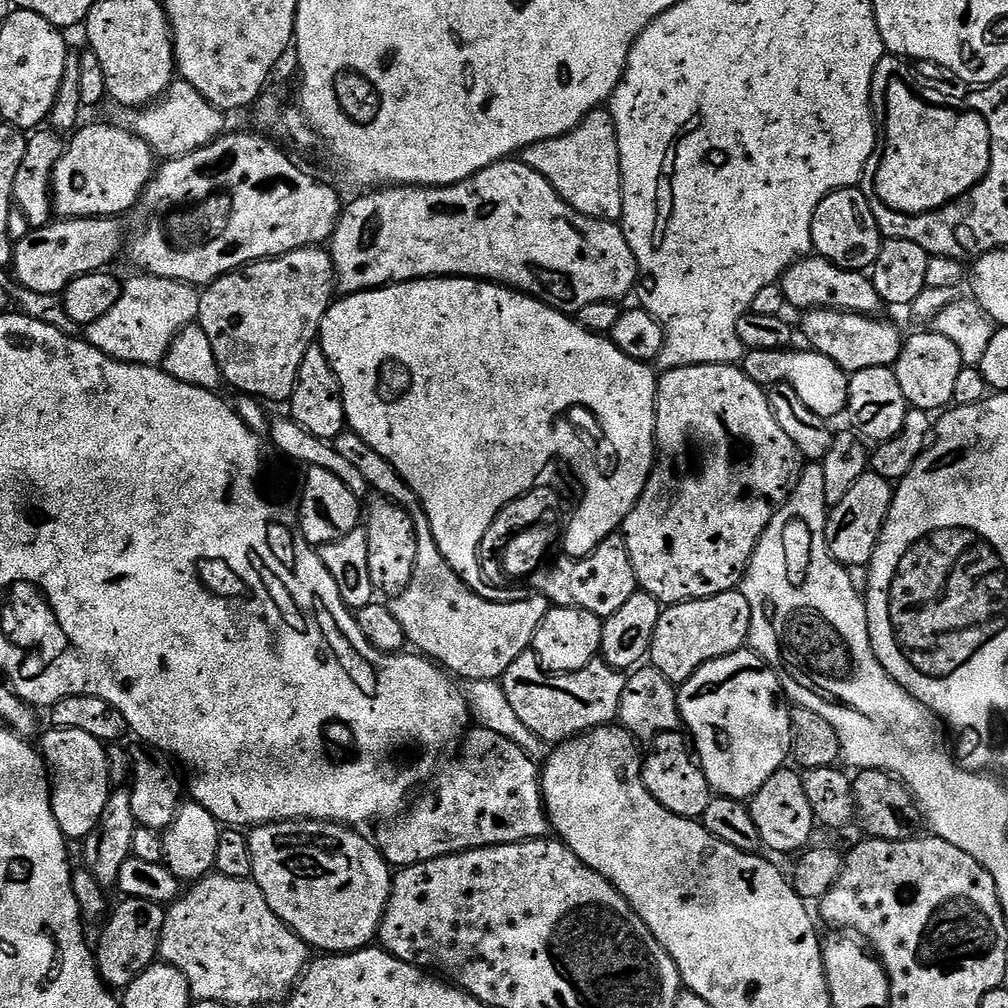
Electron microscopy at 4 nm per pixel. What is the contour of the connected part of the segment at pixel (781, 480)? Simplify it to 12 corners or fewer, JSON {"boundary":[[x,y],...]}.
{"boundary":[[734,364],[656,381],[624,519],[661,605],[731,592],[802,464]]}

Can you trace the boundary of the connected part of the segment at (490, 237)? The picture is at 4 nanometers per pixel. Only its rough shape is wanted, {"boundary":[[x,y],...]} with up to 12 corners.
{"boundary":[[523,159],[343,205],[341,293],[464,276],[559,312],[638,284]]}

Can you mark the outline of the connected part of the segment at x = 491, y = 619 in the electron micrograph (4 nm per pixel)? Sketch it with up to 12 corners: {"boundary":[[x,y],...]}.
{"boundary":[[427,520],[390,604],[405,641],[464,682],[499,681],[550,607],[490,602]]}

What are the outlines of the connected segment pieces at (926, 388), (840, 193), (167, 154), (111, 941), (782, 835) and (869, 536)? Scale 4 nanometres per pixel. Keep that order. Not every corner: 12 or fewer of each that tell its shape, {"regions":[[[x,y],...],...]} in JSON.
{"regions":[[[935,330],[908,336],[894,371],[913,409],[954,401],[965,364]],[[859,187],[814,210],[815,255],[851,272],[871,269],[882,237]],[[177,79],[131,131],[164,160],[226,132],[225,113]],[[124,898],[94,948],[112,990],[157,963],[163,904]],[[778,769],[750,801],[762,845],[799,853],[817,827],[803,775]],[[869,470],[831,505],[828,552],[849,570],[871,564],[892,505]]]}

